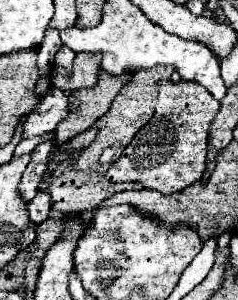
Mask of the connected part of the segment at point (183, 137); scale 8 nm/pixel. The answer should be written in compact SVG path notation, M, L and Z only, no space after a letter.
M164 80L158 86L158 104L150 122L134 136L122 156L108 168L106 178L110 182L138 182L144 188L172 194L184 190L192 182L202 178L206 164L208 128L218 114L220 102L196 82L170 82Z

